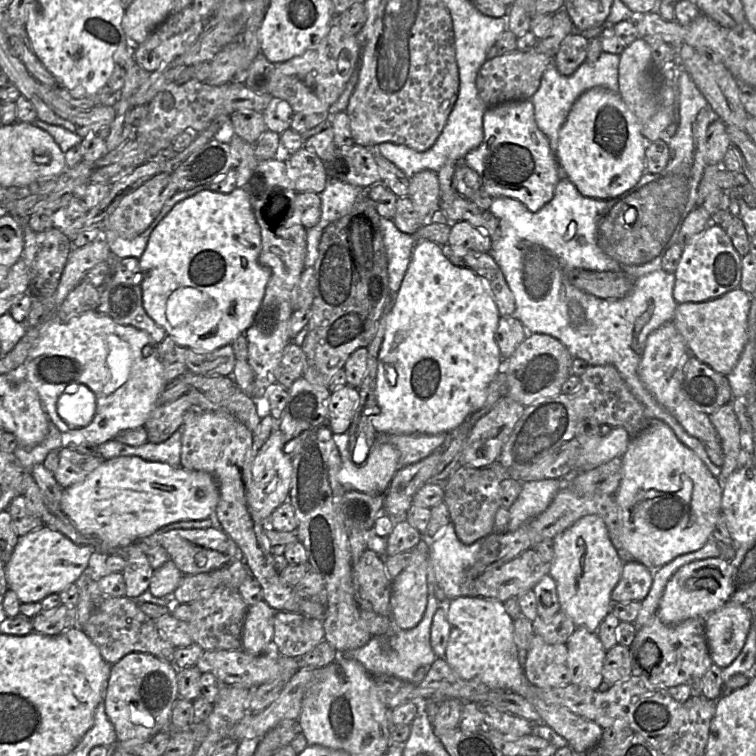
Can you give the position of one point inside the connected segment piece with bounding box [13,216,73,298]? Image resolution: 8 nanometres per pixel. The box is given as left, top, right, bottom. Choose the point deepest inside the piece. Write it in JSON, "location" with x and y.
{"location":[45,254]}

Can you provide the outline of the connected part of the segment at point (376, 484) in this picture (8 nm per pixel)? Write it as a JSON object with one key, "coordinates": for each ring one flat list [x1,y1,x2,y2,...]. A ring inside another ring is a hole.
{"coordinates":[[333,434,333,440,341,457,337,481,344,490,356,490,367,494,386,494,388,487,400,469,400,452,389,443,375,442,365,462,355,464,349,452,349,434]]}

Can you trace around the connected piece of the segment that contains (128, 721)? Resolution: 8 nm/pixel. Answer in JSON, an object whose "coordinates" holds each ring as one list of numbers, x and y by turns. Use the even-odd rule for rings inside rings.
{"coordinates":[[131,652,111,665,110,676,104,693,105,712,113,724,117,741,149,739,163,731,171,722,172,707,178,695,177,668,169,661,163,661,149,653]]}

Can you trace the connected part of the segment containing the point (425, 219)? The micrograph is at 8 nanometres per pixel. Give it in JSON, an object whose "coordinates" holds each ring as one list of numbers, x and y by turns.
{"coordinates":[[422,170,410,178,408,197,419,214,423,225,431,224,431,218,440,209,440,188,436,172]]}

